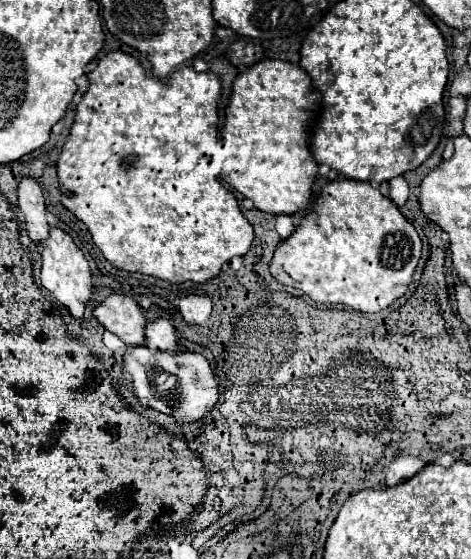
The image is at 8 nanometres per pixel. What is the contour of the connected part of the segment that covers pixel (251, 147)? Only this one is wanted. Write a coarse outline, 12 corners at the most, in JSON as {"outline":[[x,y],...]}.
{"outline":[[262,59],[232,85],[222,179],[258,211],[306,209],[310,77]]}

